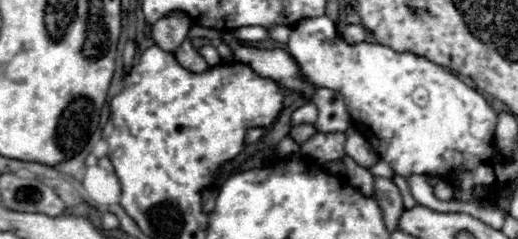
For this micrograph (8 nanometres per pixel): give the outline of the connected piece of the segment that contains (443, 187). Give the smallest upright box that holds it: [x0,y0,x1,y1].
[433,180,453,200]

